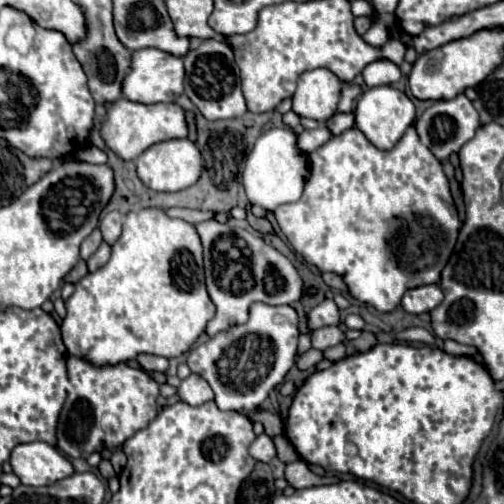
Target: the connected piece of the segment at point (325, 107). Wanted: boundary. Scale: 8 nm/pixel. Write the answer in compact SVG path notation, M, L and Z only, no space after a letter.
M327 68L303 72L293 94L293 110L299 116L323 122L335 114L341 86L343 82Z

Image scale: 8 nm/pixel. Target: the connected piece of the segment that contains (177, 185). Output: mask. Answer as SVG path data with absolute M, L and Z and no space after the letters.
M183 138L183 140L165 140L149 146L139 158L137 158L137 174L141 182L157 192L179 192L183 188L193 186L203 172L203 158L195 142Z

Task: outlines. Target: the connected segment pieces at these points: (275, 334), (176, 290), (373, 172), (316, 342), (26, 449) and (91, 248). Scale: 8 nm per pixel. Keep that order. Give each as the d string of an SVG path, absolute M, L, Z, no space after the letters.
M253 302L245 324L219 332L191 350L187 366L203 376L215 392L215 404L221 410L251 412L257 410L269 392L279 386L295 364L299 342L299 314L291 306L267 306Z
M155 206L129 212L123 222L123 234L111 248L111 260L97 272L79 280L65 306L67 318L61 324L61 332L67 352L87 358L95 366L127 362L137 354L155 354L163 358L185 354L205 332L207 322L215 314L215 304L205 288L203 248L195 226L181 218L169 218L163 208Z
M413 126L399 144L387 152L375 148L359 128L349 128L333 136L319 150L313 150L309 154L309 164L311 172L301 200L275 210L281 232L309 264L317 266L321 272L335 272L341 276L355 300L379 312L393 312L401 304L403 294L411 288L439 284L441 270L457 242L459 218L451 214L447 204L451 192L441 162L419 142Z
M325 326L325 328L317 328L313 334L311 334L311 342L313 342L313 348L317 350L325 350L325 348L331 348L339 342L345 340L345 334L341 332L341 328L337 326Z
M45 442L15 446L9 462L25 486L51 486L75 474L73 464Z
M95 228L85 240L83 240L83 244L81 244L81 258L83 260L87 260L97 248L99 248L99 244L103 242L103 238L101 238L101 232Z

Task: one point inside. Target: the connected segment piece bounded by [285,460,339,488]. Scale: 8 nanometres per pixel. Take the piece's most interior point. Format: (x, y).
(298, 474)

